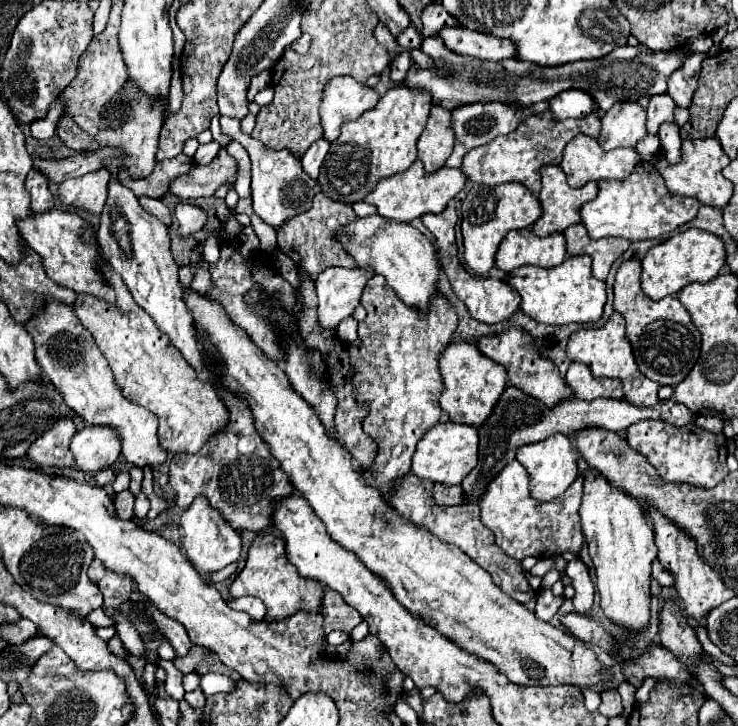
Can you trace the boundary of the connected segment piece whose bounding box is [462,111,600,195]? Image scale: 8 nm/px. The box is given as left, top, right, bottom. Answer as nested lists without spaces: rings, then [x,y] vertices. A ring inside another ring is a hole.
[[[544,111],[544,113],[532,115],[526,121],[522,121],[522,125],[518,125],[518,129],[514,133],[496,137],[494,141],[468,151],[464,155],[462,171],[468,175],[468,181],[472,181],[472,183],[494,187],[500,183],[518,181],[518,183],[526,185],[534,195],[538,195],[540,193],[540,167],[560,165],[564,145],[580,133],[598,137],[600,135],[600,117],[596,113],[590,113],[580,119],[556,121],[550,111]]]

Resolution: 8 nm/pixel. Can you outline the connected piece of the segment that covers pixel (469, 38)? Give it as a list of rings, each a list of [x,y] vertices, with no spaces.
[[[446,27],[438,33],[448,49],[454,49],[456,53],[472,55],[472,57],[482,57],[482,59],[514,59],[516,53],[516,43],[514,39],[500,39],[496,35],[484,35],[478,31],[470,29],[456,29],[456,27]]]

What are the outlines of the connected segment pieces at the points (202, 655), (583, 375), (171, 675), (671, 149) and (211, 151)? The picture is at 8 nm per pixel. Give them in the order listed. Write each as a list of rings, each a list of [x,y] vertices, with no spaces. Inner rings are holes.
[[[194,647],[186,657],[176,657],[176,659],[174,659],[174,665],[176,665],[182,673],[190,673],[190,671],[194,671],[200,663],[204,663],[208,657],[210,657],[208,651],[204,651],[202,647]]]
[[[572,363],[566,373],[566,383],[574,389],[578,399],[592,401],[596,397],[622,399],[622,383],[618,379],[596,379],[584,363]]]
[[[160,661],[158,665],[160,665],[164,671],[168,671],[168,681],[164,681],[166,693],[168,693],[170,697],[174,697],[176,701],[182,701],[185,695],[184,687],[182,687],[182,673],[172,665],[172,661]]]
[[[660,125],[658,135],[660,135],[660,145],[666,151],[666,159],[670,163],[678,163],[680,161],[680,143],[682,143],[678,127],[676,125]]]
[[[212,140],[210,143],[200,145],[195,153],[194,160],[198,165],[207,165],[217,155],[220,145]]]

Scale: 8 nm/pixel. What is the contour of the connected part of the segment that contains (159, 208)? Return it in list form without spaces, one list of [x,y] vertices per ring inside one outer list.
[[[140,197],[138,199],[140,201],[140,205],[148,211],[148,213],[152,213],[154,217],[160,217],[166,225],[170,225],[172,223],[172,215],[170,215],[170,209],[162,203],[162,199],[152,199],[152,197]]]

